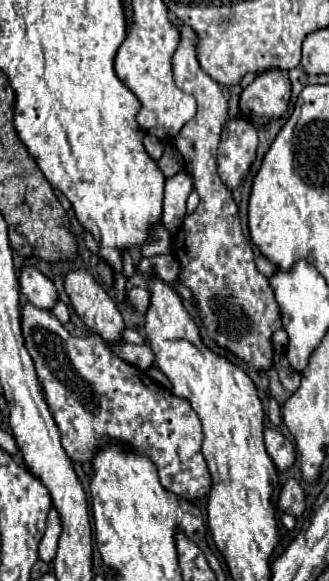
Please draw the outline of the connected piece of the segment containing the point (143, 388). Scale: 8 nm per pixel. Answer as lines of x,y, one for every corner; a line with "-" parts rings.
24,303
20,307
20,323
26,349
38,373
42,395
62,433
62,447
72,461
90,461
102,445
110,441
122,441
124,445
130,445
132,449
148,455
154,461
160,473
162,487
176,497
202,499
210,493
212,477
200,451
202,427
188,401
172,395
170,391
154,383
146,371
140,371
134,365
112,355
100,335
90,335
86,339
72,337
48,309
38,309
30,303

